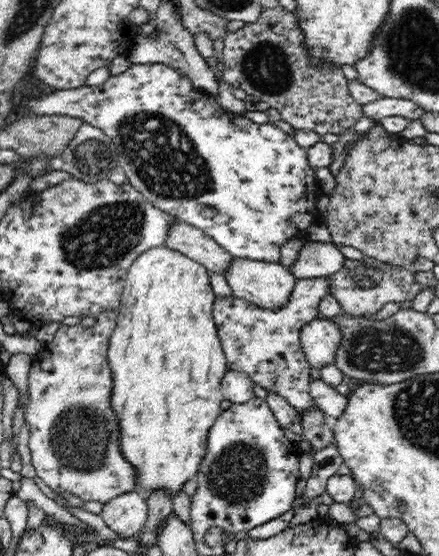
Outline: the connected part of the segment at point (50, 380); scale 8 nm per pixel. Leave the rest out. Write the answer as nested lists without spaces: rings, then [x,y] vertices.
[[[107,310],[101,312],[97,318],[98,324],[94,328],[62,324],[54,334],[54,339],[44,344],[39,354],[34,357],[27,377],[29,401],[24,406],[22,417],[23,423],[28,425],[30,430],[30,463],[36,471],[37,482],[45,491],[56,499],[63,494],[72,494],[85,502],[106,504],[121,494],[134,491],[136,473],[120,451],[118,421],[110,405],[113,383],[107,353],[119,314],[117,310]]]

